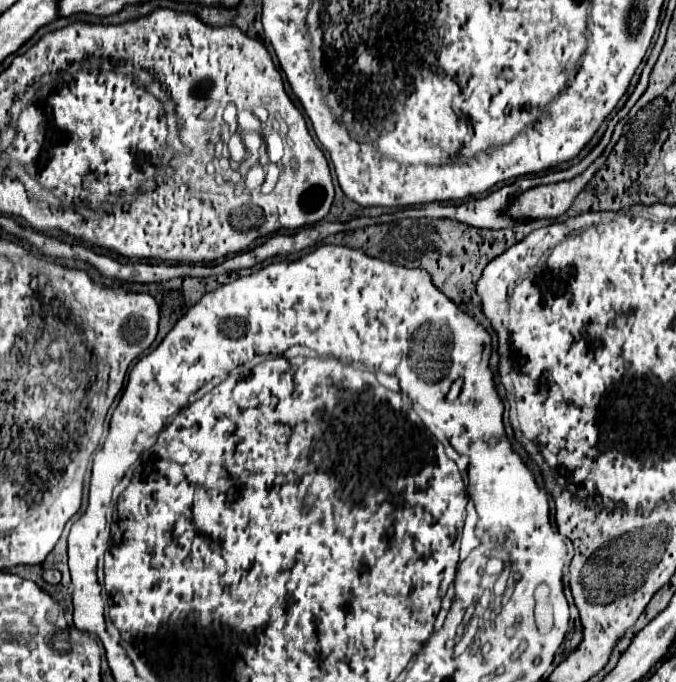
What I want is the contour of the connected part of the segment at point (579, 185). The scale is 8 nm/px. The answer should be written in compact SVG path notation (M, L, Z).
M606 148L606 152L574 180L526 190L526 194L522 194L518 202L510 204L510 216L514 218L558 218L572 206L574 198L584 190L590 178L606 164L608 152L612 150Z

